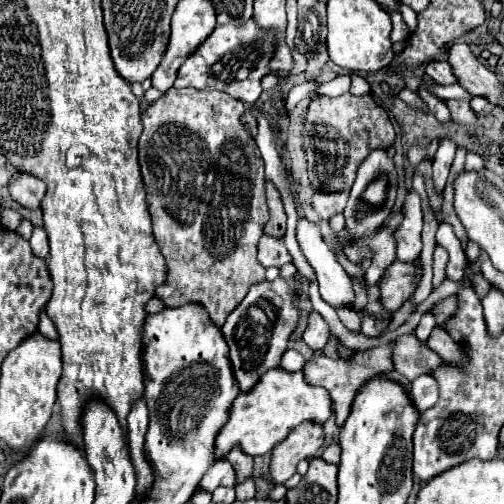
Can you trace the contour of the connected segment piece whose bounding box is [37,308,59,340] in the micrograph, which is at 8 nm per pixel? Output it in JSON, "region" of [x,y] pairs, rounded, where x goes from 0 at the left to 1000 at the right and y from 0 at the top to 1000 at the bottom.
{"region":[[[85,611],[85,619],[77,623],[77,651],[73,651],[73,655],[85,659],[89,667],[101,667],[101,675],[113,675],[113,671],[117,671],[117,663],[113,663],[113,655],[109,655],[109,643],[105,643],[101,631],[93,627],[89,611]]]}

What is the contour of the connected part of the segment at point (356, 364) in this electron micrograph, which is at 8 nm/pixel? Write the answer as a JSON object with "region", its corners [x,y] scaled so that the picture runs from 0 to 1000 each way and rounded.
{"region":[[[764,683],[764,687],[732,690],[732,694],[724,694],[724,698],[704,698],[704,706],[700,706],[692,718],[685,718],[685,714],[677,714],[677,710],[661,714],[661,710],[649,710],[649,706],[621,706],[621,710],[605,714],[605,726],[601,726],[605,754],[609,754],[609,762],[637,766],[637,770],[645,770],[645,774],[653,778],[657,798],[661,798],[661,813],[665,813],[665,825],[669,825],[669,833],[665,833],[665,837],[669,837],[669,849],[677,849],[681,837],[688,833],[708,774],[712,774],[728,754],[744,750],[748,742],[760,742],[760,738],[776,738],[776,734],[780,734],[776,698],[780,698],[780,687],[776,687],[776,683]]]}

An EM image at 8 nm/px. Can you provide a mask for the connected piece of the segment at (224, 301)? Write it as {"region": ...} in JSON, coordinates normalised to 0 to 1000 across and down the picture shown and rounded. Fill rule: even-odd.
{"region":[[[339,175],[323,194],[315,194],[308,206],[292,214],[292,222],[280,230],[284,242],[284,266],[276,274],[276,329],[280,329],[280,353],[288,365],[292,381],[292,409],[296,425],[304,433],[304,464],[308,480],[319,492],[319,504],[327,508],[331,524],[331,556],[323,567],[308,571],[308,587],[323,599],[327,611],[347,611],[347,607],[367,607],[379,599],[399,603],[427,647],[442,647],[446,631],[470,611],[470,603],[490,587],[498,563],[526,556],[526,532],[510,520],[510,480],[522,468],[522,448],[534,437],[534,417],[526,401],[526,345],[522,345],[522,313],[514,306],[514,294],[502,278],[502,270],[474,250],[462,250],[462,214],[458,198],[450,198],[450,187],[427,183],[427,179],[387,179],[387,175]]]}

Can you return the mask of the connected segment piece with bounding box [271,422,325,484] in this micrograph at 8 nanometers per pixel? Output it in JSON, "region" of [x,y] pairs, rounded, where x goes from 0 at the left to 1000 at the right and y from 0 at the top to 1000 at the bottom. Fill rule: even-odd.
{"region":[[[601,837],[573,857],[573,865],[554,877],[538,909],[538,944],[546,960],[562,960],[589,937],[597,913],[617,913],[633,901],[641,885],[641,845],[625,837]]]}

